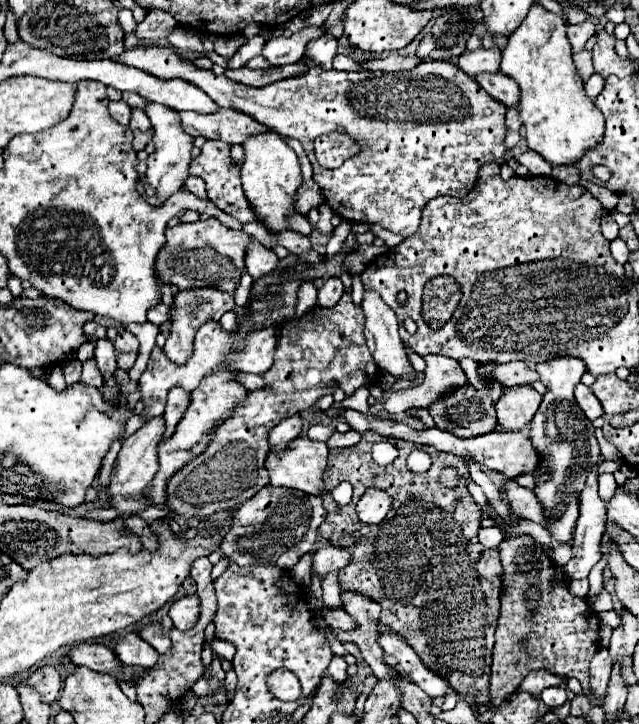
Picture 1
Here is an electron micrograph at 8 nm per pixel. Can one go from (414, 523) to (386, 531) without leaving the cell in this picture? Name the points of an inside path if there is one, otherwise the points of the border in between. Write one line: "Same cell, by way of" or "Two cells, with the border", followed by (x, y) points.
Same cell, by way of (400, 520)

